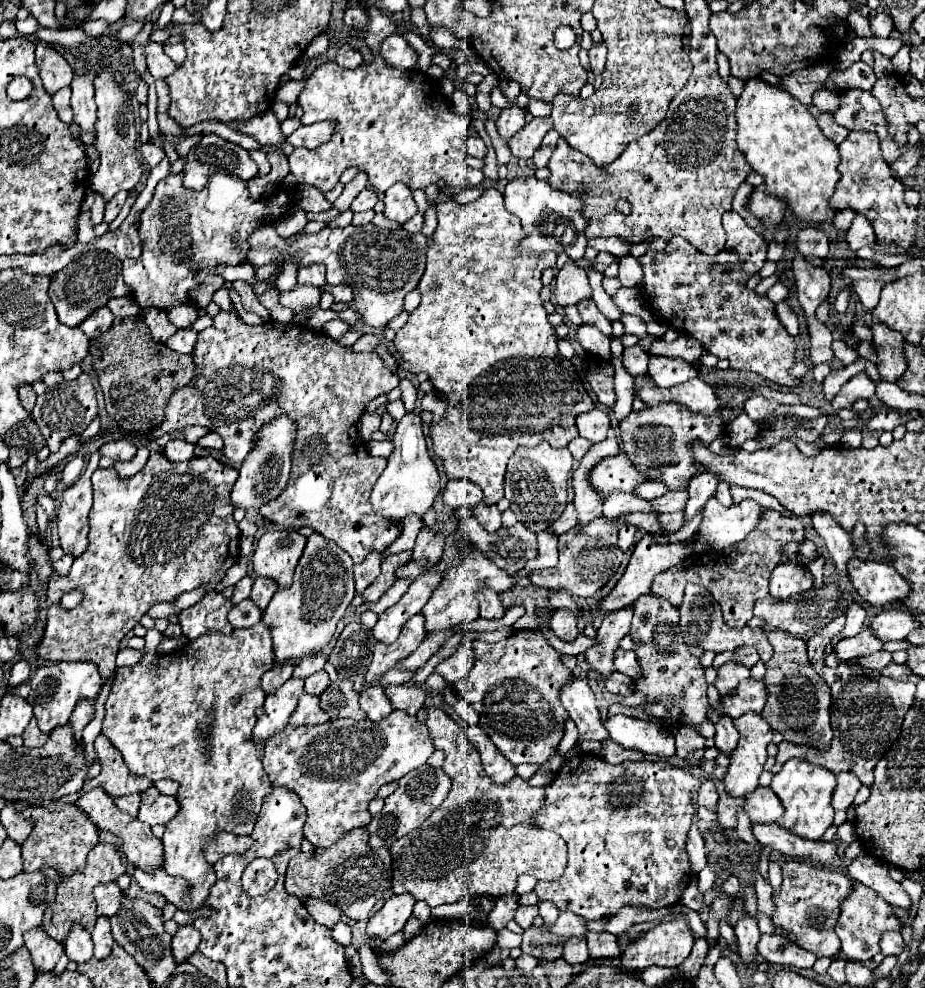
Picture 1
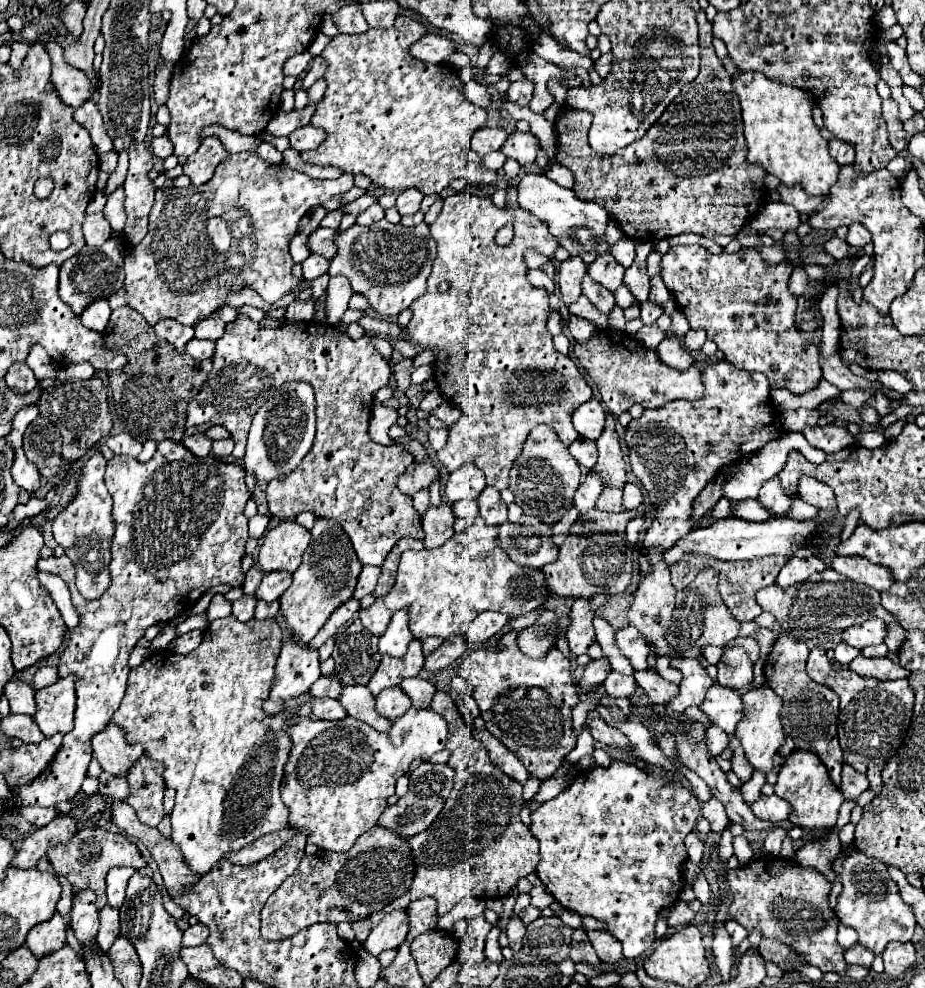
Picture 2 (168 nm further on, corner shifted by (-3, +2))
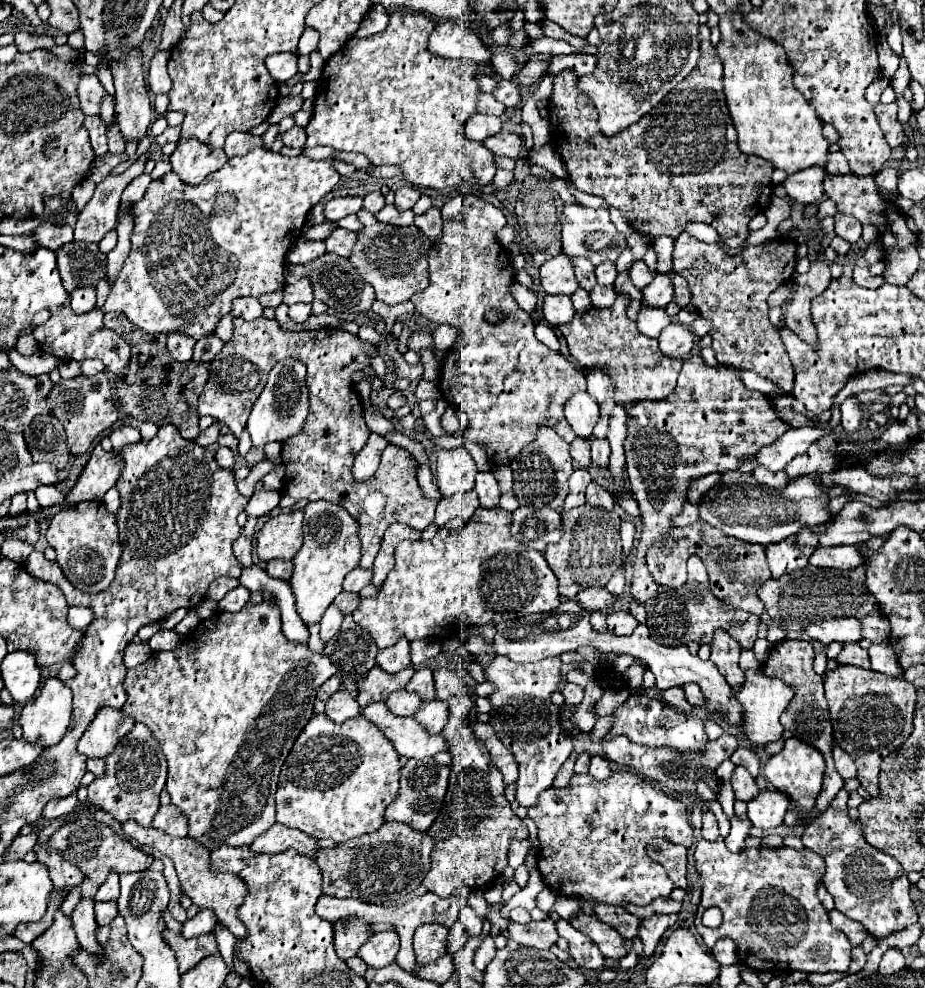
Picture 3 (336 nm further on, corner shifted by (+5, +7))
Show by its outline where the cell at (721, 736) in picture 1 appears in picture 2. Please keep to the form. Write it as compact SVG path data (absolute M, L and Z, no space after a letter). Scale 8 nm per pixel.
M730 736L730 742L728 742L728 748L732 748L734 750L734 756L730 758L730 764L732 764L732 772L742 780L742 782L746 782L750 776L752 776L752 772L754 772L754 768L750 766L750 762L746 760L746 756L744 756L744 750L742 750L742 744L738 742L738 738L736 736Z

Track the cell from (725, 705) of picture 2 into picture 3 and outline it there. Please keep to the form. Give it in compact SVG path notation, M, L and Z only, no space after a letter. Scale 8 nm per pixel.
M684 683L684 685L682 685L682 689L684 689L686 699L688 699L688 703L690 703L690 705L694 705L694 707L698 707L698 709L708 711L708 709L706 709L706 703L704 703L704 697L702 697L702 691L700 691L700 687L698 687L696 683Z

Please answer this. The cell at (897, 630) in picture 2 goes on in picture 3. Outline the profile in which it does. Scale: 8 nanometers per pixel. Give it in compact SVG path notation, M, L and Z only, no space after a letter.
M874 611L860 619L862 639L870 639L872 643L888 643L890 637L890 623L880 611Z

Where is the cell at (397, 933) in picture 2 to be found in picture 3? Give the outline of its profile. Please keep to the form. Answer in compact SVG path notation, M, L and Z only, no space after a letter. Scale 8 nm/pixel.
M386 931L386 933L376 933L362 949L358 951L358 957L366 961L368 967L386 967L396 961L396 953L400 949L398 933Z

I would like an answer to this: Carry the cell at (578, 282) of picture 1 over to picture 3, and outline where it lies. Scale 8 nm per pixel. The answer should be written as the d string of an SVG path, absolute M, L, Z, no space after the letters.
M558 255L540 267L540 283L546 293L572 295L578 289L570 257Z

